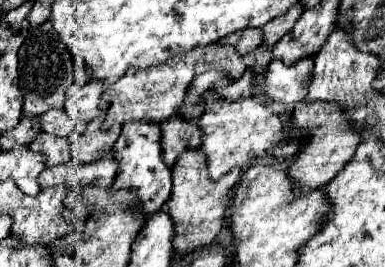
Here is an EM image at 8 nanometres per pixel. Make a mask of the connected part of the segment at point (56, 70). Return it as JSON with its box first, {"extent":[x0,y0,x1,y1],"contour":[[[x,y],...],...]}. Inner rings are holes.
{"extent":[19,23,75,117],"contour":[[[43,23],[35,31],[29,31],[23,47],[19,49],[19,89],[23,93],[23,115],[37,117],[49,109],[61,109],[65,101],[65,91],[73,85],[75,63],[71,63],[71,53],[63,47],[59,35],[51,23]]]}

